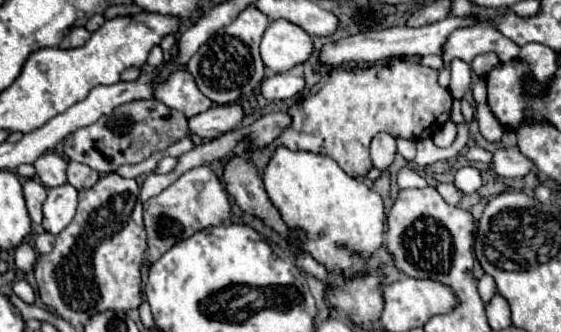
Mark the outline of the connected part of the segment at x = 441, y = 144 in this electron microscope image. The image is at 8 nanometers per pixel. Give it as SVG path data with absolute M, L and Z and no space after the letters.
M448 120L434 136L432 136L432 140L434 140L434 144L438 146L438 148L448 148L454 140L456 140L456 124L452 122L452 120Z

